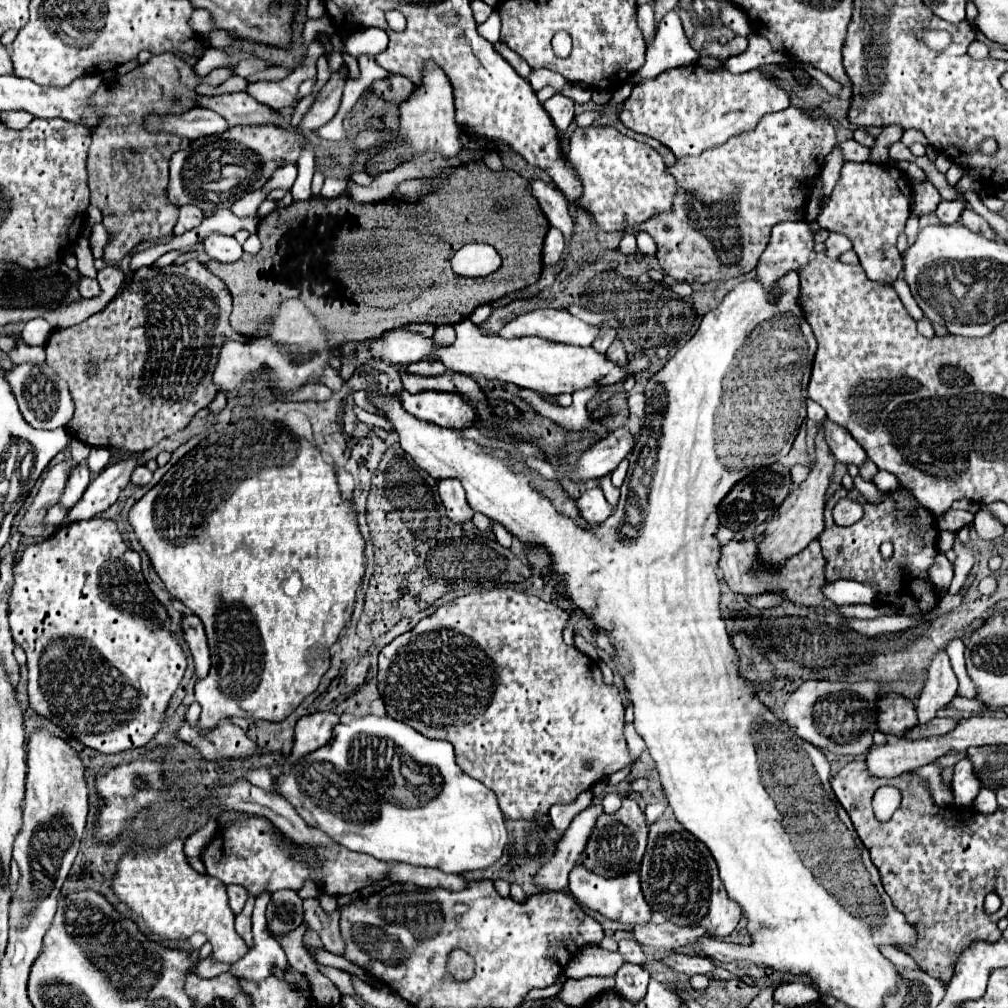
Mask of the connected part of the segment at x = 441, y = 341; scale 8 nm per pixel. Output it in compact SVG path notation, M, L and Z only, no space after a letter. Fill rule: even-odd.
M451 325L436 326L433 340L438 345L451 345L455 341L455 331Z

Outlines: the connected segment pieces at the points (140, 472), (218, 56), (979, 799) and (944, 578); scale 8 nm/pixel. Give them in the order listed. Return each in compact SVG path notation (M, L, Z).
M138 466L131 475L131 481L138 485L146 485L152 479L153 473L145 466Z
M209 47L209 51L205 51L205 55L195 63L195 73L199 75L207 75L211 69L215 67L223 67L225 63L229 61L229 53L223 51L223 49L215 49L215 47Z
M983 787L983 789L979 791L979 795L975 797L973 809L979 811L979 813L983 813L983 815L989 815L989 813L993 813L997 807L999 807L999 805L997 805L997 801L995 801L995 791L989 789L989 787Z
M939 553L937 559L933 561L933 567L929 567L929 581L933 581L937 587L949 587L951 579L953 579L951 563L943 553Z

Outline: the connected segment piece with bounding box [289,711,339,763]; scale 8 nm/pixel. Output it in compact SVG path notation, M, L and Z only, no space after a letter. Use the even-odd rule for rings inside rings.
M317 711L311 715L305 715L295 725L295 745L289 755L289 761L295 763L301 757L321 749L323 745L329 745L333 737L333 727L339 723L339 715Z

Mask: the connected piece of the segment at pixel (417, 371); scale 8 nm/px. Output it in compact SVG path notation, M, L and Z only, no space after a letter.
M425 359L425 361L419 361L419 363L413 363L413 365L405 367L405 373L409 373L409 375L425 375L425 377L441 375L445 371L447 369L439 361L433 361L433 359Z

